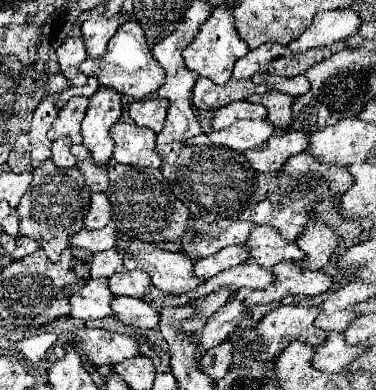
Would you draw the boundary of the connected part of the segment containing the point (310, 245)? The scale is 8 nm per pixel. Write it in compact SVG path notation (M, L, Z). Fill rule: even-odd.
M308 226L304 232L304 238L298 238L298 246L306 252L304 264L308 264L312 270L324 268L332 256L334 250L340 244L340 236L330 226Z

